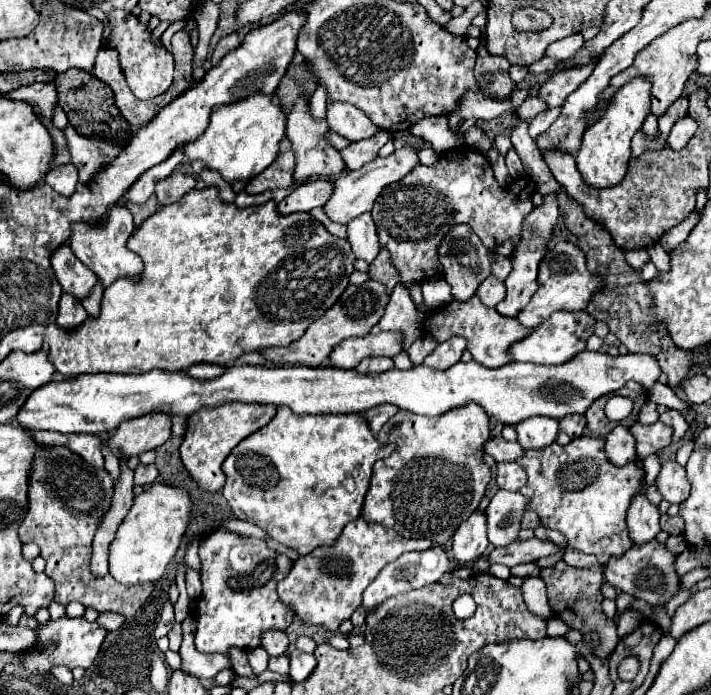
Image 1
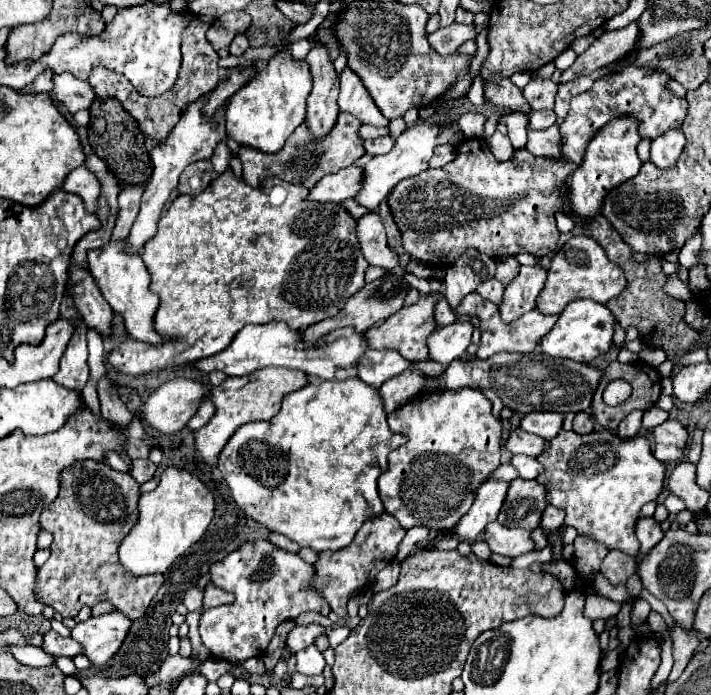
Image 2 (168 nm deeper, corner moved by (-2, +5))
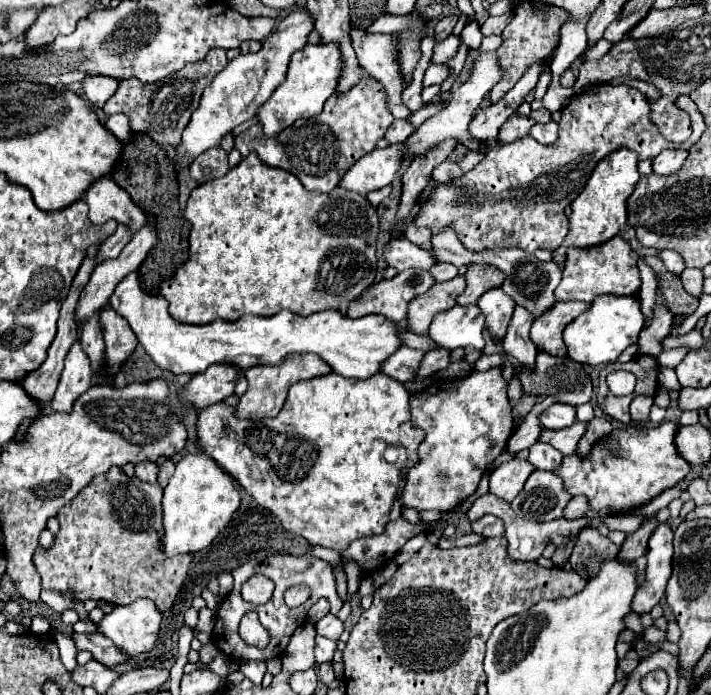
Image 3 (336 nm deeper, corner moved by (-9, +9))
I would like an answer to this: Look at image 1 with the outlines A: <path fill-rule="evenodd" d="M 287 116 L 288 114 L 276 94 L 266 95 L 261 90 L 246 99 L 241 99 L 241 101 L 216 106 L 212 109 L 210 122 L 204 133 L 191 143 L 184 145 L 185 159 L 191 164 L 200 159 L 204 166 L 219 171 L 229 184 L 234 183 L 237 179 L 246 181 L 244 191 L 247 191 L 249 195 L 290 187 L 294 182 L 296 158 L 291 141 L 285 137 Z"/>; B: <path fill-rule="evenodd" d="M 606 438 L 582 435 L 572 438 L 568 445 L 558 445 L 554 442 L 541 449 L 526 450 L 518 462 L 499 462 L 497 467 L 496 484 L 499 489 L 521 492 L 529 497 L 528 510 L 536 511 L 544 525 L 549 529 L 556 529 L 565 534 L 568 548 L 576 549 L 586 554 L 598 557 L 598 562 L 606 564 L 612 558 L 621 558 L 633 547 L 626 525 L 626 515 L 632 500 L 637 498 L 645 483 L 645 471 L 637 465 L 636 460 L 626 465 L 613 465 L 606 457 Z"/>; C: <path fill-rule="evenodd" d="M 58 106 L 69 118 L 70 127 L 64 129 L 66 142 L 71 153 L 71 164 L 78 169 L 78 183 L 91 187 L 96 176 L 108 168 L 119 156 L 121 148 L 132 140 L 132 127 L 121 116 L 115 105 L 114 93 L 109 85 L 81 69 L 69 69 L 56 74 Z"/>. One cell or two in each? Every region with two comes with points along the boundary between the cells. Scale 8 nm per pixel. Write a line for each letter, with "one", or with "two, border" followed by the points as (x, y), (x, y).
A: two, border (285, 137), (279, 142), (279, 151), (272, 163), (246, 181)
B: two, border (518, 462), (527, 477), (520, 491)
C: two, border (70, 126), (85, 137), (109, 140), (121, 147)

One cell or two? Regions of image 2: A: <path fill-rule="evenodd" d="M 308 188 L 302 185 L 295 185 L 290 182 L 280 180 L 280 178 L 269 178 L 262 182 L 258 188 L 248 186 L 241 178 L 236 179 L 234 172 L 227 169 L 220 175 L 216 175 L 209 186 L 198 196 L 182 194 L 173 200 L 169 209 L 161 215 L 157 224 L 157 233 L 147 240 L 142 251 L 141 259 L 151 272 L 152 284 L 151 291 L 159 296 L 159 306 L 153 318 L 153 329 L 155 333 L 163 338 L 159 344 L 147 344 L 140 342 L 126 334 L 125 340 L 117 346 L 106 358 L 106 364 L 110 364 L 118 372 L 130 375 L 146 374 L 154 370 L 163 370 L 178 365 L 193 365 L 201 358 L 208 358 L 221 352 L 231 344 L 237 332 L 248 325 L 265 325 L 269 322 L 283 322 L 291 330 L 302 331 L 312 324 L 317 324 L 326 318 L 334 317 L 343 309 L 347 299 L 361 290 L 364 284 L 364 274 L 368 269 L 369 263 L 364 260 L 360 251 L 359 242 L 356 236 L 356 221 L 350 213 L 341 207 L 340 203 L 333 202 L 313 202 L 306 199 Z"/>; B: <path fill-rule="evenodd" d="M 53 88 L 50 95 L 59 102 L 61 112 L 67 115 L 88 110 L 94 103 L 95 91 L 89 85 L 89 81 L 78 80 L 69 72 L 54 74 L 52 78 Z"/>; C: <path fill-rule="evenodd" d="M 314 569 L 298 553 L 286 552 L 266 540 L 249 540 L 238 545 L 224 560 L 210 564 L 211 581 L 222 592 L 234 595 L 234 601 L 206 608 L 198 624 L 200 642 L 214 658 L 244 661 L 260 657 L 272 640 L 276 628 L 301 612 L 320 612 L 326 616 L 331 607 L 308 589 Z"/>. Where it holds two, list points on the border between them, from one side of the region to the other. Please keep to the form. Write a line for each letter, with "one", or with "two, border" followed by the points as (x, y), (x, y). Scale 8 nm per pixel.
A: one
B: one
C: one

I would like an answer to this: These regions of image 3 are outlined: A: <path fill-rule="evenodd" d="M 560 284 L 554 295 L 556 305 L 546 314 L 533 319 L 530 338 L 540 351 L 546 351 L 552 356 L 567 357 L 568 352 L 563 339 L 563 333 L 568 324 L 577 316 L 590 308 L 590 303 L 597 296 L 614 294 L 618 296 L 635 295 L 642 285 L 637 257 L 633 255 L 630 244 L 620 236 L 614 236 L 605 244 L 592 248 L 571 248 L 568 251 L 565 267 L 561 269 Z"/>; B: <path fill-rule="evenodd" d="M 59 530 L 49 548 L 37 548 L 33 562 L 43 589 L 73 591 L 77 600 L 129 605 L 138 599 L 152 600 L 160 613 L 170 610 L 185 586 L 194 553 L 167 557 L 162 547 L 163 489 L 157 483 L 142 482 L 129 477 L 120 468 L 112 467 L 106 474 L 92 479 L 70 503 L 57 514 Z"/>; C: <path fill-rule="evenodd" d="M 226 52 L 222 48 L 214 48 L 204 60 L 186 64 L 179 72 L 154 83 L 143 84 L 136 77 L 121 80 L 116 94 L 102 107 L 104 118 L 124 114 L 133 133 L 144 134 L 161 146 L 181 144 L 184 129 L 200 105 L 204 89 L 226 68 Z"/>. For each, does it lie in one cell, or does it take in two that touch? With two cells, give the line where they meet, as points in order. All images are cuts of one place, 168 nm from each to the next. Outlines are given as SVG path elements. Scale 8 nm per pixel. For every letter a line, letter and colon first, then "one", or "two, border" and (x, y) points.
A: two, border (557, 301), (578, 300), (589, 304)
B: one
C: one

